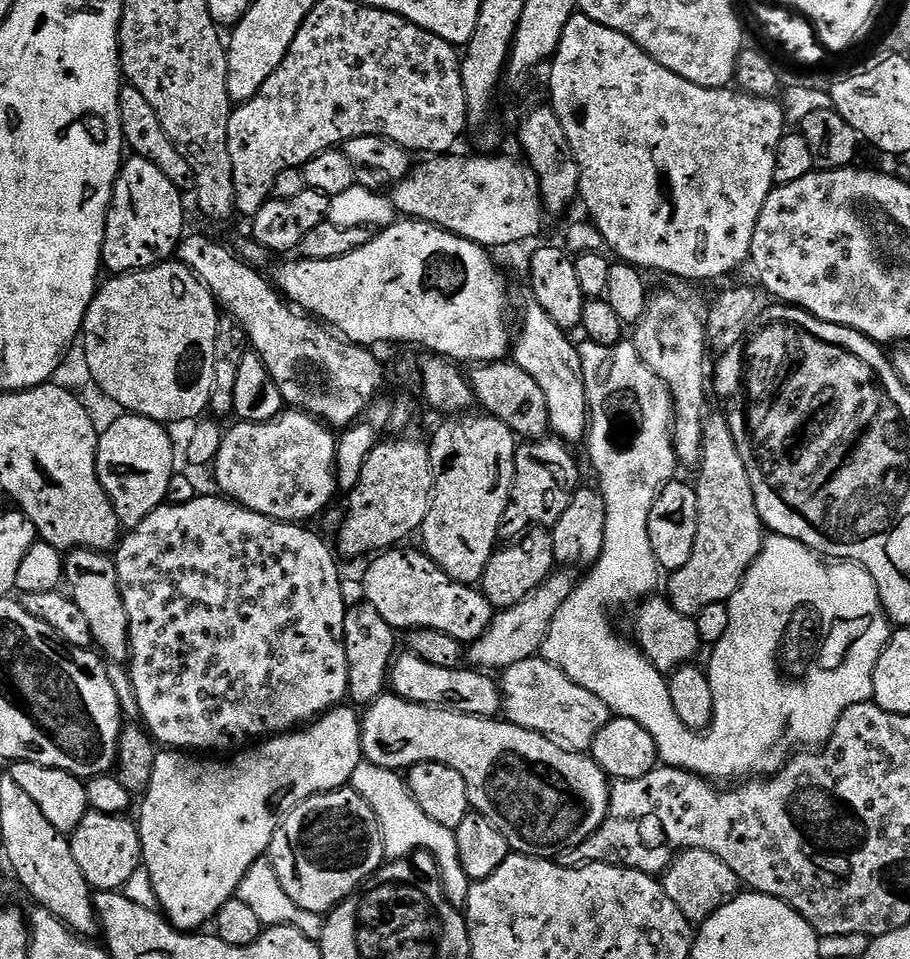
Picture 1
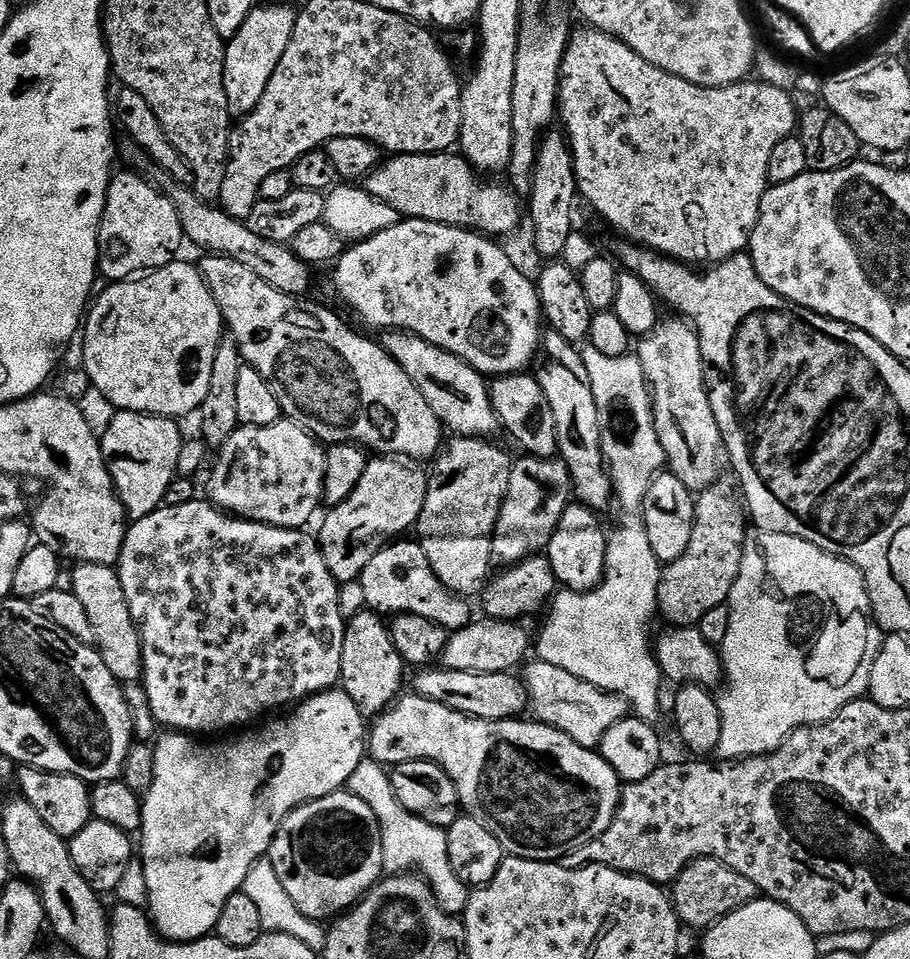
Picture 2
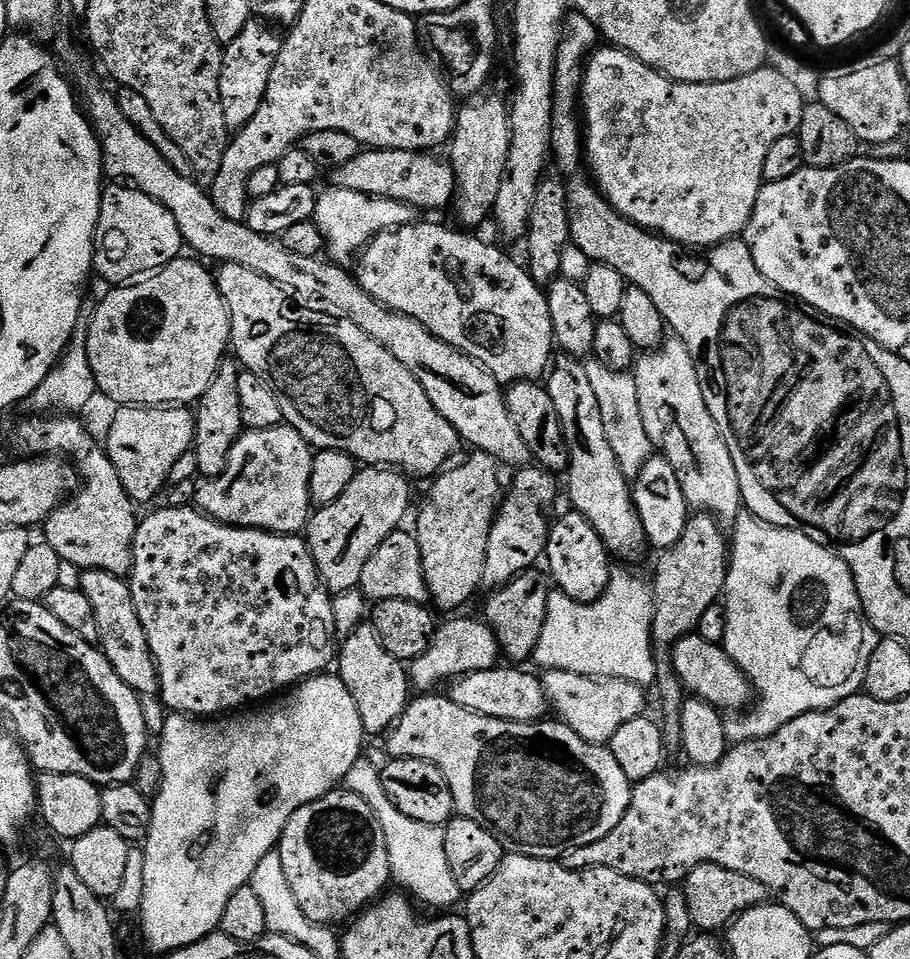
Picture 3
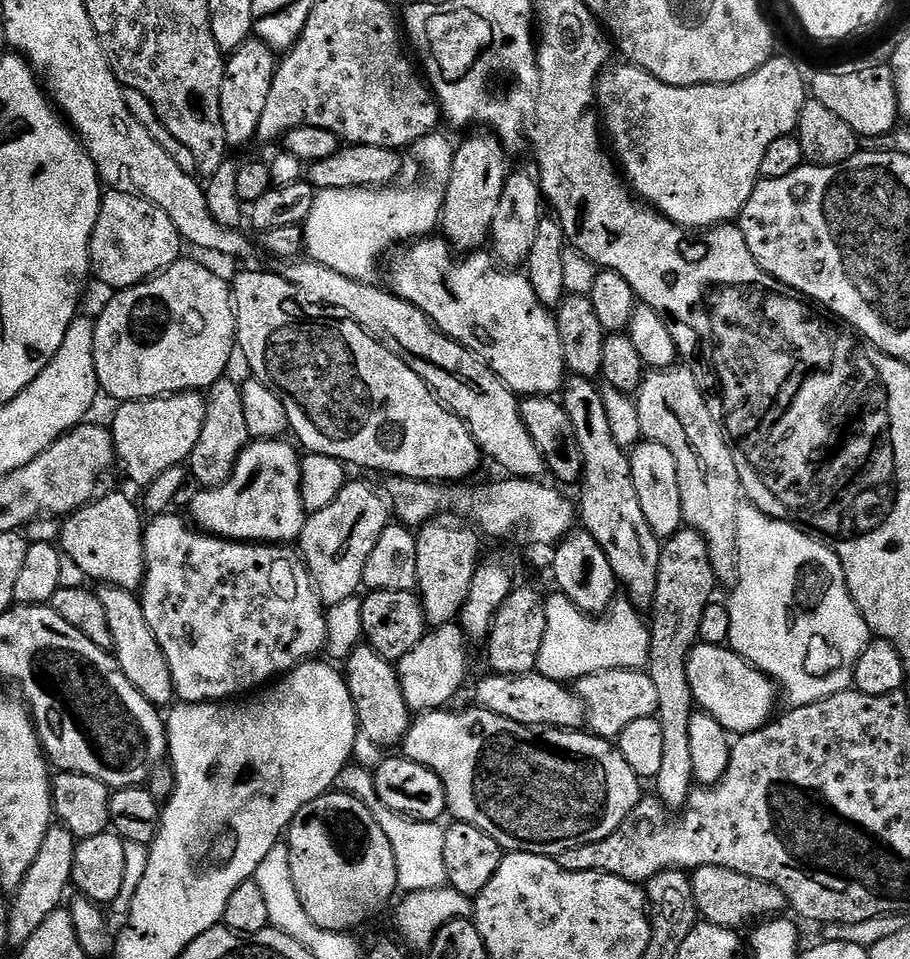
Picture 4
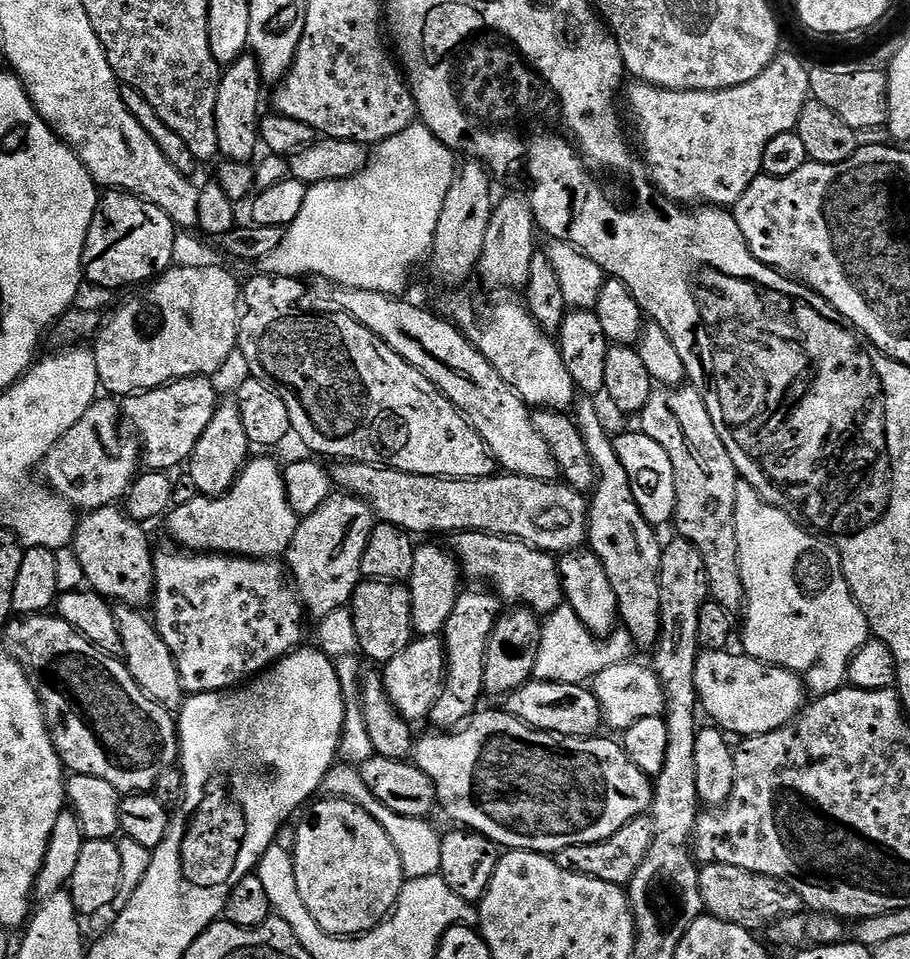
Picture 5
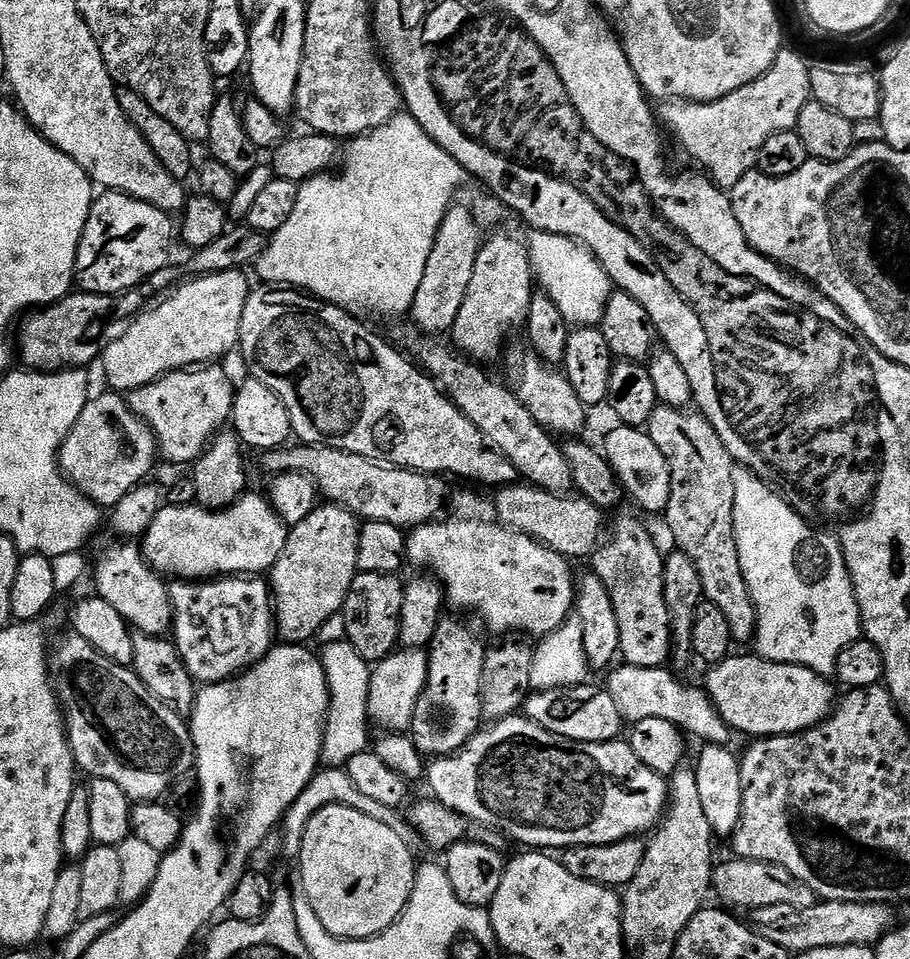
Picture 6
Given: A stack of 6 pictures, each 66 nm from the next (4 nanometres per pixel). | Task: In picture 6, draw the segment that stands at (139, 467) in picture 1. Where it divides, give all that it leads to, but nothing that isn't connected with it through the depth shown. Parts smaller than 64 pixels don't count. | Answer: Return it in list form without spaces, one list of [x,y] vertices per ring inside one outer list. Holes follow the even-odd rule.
[[[197,366],[191,370],[167,372],[159,380],[127,393],[130,410],[152,427],[159,455],[163,459],[165,456],[172,464],[191,465],[212,443],[213,436],[232,419],[232,403],[236,397],[234,383],[232,384],[231,378],[222,369],[216,367],[220,366]]]

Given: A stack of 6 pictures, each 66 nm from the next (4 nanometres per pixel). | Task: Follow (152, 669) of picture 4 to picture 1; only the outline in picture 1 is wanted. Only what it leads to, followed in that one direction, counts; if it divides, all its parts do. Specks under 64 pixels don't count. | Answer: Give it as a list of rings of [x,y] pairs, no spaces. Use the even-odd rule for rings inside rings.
[[[73,548],[64,556],[64,584],[67,595],[71,596],[75,604],[80,607],[82,615],[90,625],[92,643],[101,657],[116,666],[127,665],[132,655],[130,618],[126,618],[126,602],[122,602],[115,559],[106,552]]]

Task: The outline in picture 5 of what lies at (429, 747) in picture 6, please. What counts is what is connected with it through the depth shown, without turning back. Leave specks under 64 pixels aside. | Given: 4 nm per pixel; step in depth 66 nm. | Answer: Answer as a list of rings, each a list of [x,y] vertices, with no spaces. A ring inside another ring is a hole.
[[[472,586],[472,589],[461,591],[460,597],[454,602],[454,610],[450,610],[450,618],[446,618],[446,626],[442,633],[444,650],[446,653],[446,671],[444,673],[444,689],[438,694],[438,702],[434,702],[430,717],[431,727],[436,730],[455,730],[465,722],[472,719],[477,711],[480,696],[484,691],[484,659],[486,658],[486,646],[490,634],[494,630],[498,617],[502,612],[502,601],[495,592],[485,590],[483,587]]]

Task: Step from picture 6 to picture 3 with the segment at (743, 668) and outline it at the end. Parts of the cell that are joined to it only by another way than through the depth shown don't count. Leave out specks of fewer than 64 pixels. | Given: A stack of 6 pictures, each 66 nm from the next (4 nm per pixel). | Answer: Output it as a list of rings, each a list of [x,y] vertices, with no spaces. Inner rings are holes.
[[[699,634],[682,638],[672,647],[672,665],[689,697],[710,702],[710,706],[725,713],[739,713],[747,709],[753,699],[754,689],[748,675],[728,657],[724,647],[714,642],[706,642],[706,638]]]

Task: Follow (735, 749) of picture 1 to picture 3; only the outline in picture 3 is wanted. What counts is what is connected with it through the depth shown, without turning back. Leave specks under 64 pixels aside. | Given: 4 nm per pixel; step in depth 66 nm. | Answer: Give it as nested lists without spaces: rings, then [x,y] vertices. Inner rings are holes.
[[[595,358],[584,364],[584,373],[586,378],[590,378],[590,387],[598,398],[598,406],[602,410],[602,426],[606,426],[606,438],[614,450],[614,458],[618,458],[618,466],[622,466],[624,475],[634,478],[654,455],[646,426],[642,422],[642,406],[638,406],[636,377],[628,372],[610,370]],[[741,511],[736,518],[736,523],[731,525],[730,528],[730,563],[728,565],[728,577],[724,583],[722,603],[726,610],[726,638],[722,647],[727,650],[728,657],[748,675],[755,696],[754,707],[751,710],[745,711],[743,714],[733,715],[727,721],[729,741],[741,744],[747,740],[761,740],[770,734],[774,734],[782,726],[786,726],[786,722],[790,722],[802,714],[821,712],[827,708],[832,708],[838,702],[857,695],[863,689],[870,654],[874,654],[874,650],[880,645],[881,637],[872,629],[866,618],[864,607],[858,598],[858,590],[854,586],[852,571],[848,569],[846,562],[842,562],[842,558],[838,558],[838,554],[834,554],[830,550],[818,546],[818,542],[806,538],[806,534],[802,534],[798,530],[767,524],[757,516],[752,515],[751,512]],[[628,566],[613,567],[612,577],[606,586],[606,590],[602,594],[602,598],[598,598],[589,604],[578,602],[559,590],[552,591],[550,594],[550,602],[546,602],[546,623],[542,626],[542,638],[538,638],[538,646],[536,647],[536,655],[534,657],[534,664],[537,664],[540,670],[547,670],[549,672],[553,672],[554,670],[566,670],[570,674],[594,676],[602,680],[606,678],[622,678],[626,682],[634,682],[641,686],[655,685],[656,653],[652,651],[652,585],[647,579],[644,581],[638,573],[631,572],[630,569],[624,567]]]

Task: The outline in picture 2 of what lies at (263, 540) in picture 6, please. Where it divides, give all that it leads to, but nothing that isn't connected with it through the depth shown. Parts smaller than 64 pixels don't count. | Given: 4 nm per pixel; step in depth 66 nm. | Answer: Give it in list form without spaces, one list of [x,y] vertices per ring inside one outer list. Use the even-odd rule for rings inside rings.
[[[287,418],[270,426],[243,425],[218,449],[220,457],[211,465],[207,499],[241,520],[303,529],[324,499],[325,451],[315,436]]]

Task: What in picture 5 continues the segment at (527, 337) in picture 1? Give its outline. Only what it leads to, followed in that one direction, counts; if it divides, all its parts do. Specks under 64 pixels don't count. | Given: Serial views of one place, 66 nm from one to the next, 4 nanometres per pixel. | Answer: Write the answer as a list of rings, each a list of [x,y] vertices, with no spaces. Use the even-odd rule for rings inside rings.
[[[580,398],[574,405],[576,428],[586,442],[586,450],[590,452],[598,473],[596,487],[590,493],[586,544],[602,562],[606,578],[610,578],[610,586],[614,586],[622,628],[628,631],[629,638],[638,647],[651,650],[660,637],[658,586],[662,540],[656,537],[657,529],[642,518],[642,510],[634,503],[634,490],[630,490],[626,466],[622,466],[622,458],[618,458],[613,437],[608,437],[604,429],[604,420],[596,409],[596,403],[592,398]]]

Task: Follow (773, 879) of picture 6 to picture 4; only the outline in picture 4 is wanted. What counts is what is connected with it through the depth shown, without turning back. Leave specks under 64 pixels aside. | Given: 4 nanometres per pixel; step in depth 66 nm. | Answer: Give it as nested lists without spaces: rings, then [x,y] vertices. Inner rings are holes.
[[[702,866],[691,873],[690,879],[697,913],[714,926],[744,930],[744,927],[755,926],[765,918],[779,917],[783,913],[780,911],[788,908],[788,899],[778,886],[770,886],[770,882],[750,878],[722,866]]]

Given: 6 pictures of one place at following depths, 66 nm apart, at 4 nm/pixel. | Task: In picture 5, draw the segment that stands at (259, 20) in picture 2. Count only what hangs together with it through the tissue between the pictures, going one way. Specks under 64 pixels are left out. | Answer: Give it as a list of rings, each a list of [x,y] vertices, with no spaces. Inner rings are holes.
[[[251,54],[239,56],[234,63],[223,69],[218,86],[218,102],[214,110],[214,126],[218,132],[218,150],[223,159],[234,162],[252,162],[257,159],[256,148],[261,147],[260,91],[265,91],[265,88],[264,79],[260,77],[260,64]]]

